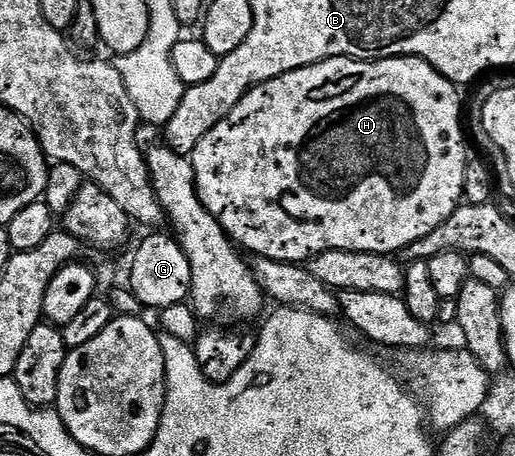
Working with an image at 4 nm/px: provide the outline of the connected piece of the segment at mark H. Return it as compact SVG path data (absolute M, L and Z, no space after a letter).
M329 57L314 65L284 73L267 83L253 86L214 129L199 139L191 154L197 194L203 207L207 207L209 214L223 227L229 240L246 254L253 253L254 258L308 263L327 251L400 254L411 243L431 235L431 231L435 231L435 227L439 227L439 223L443 223L462 204L465 169L470 163L471 154L465 150L467 133L463 128L461 97L457 93L460 93L458 86L435 71L435 67L431 67L421 57L388 57L382 61Z

